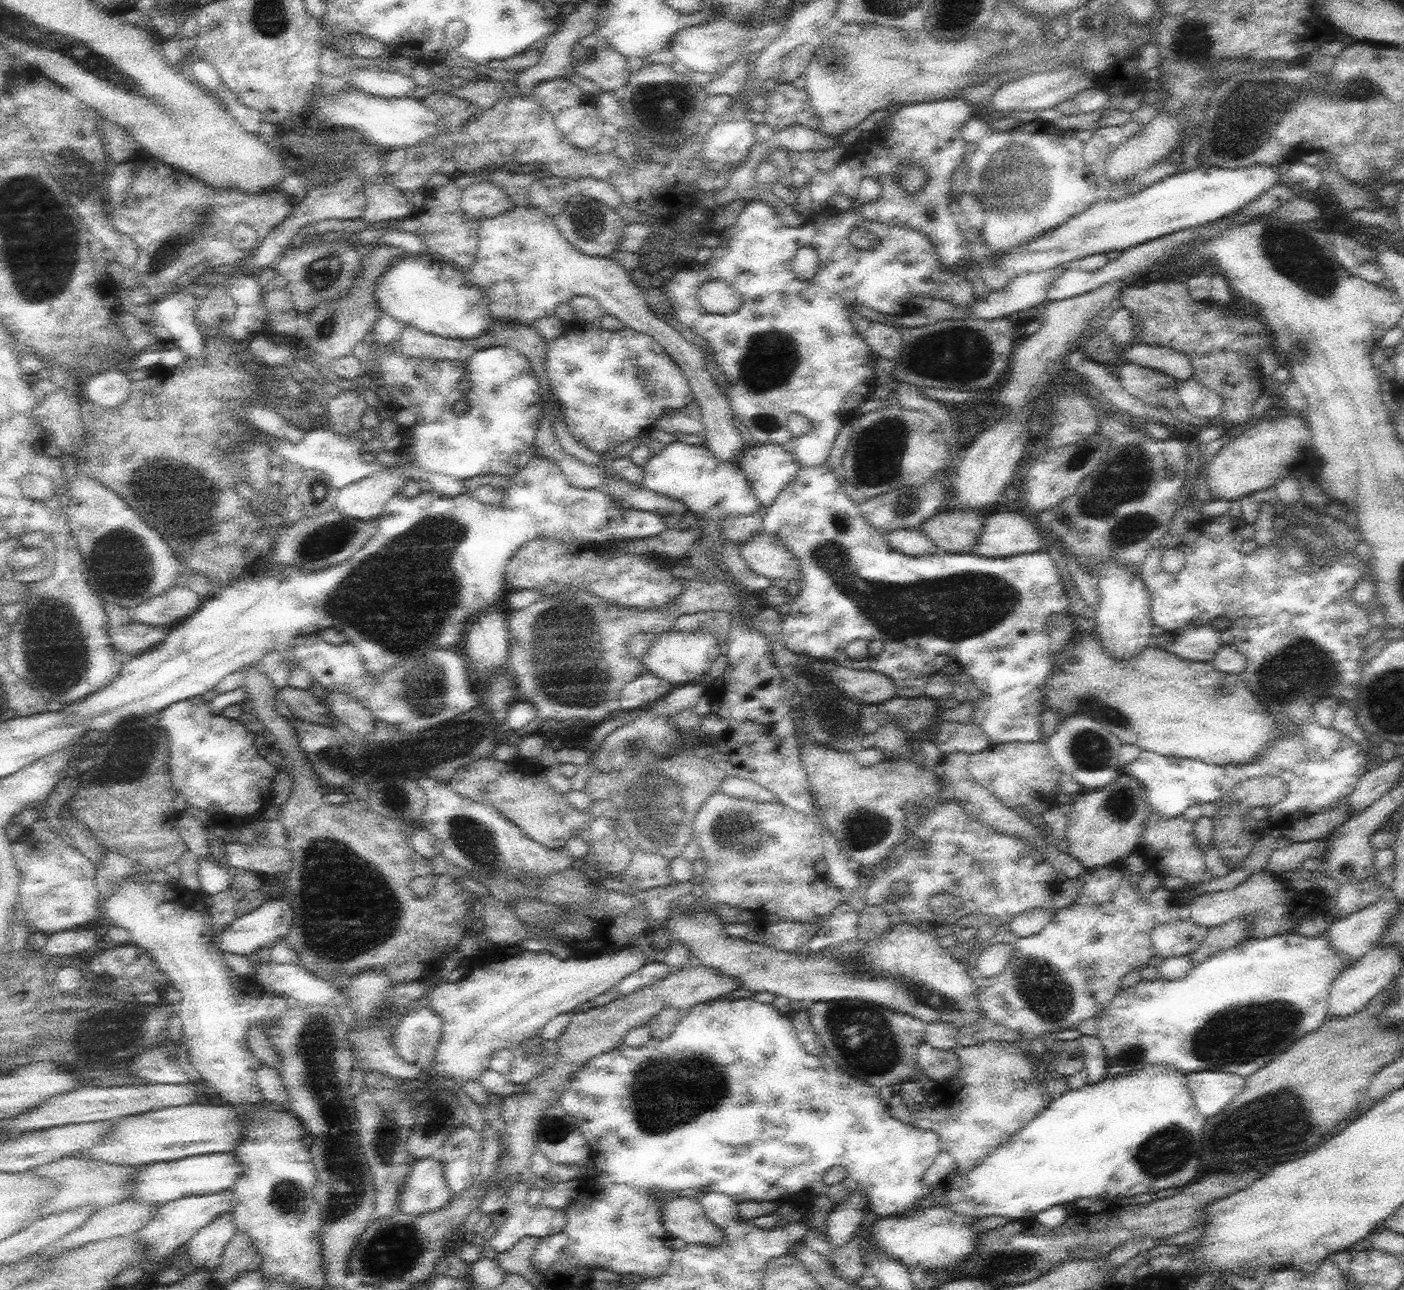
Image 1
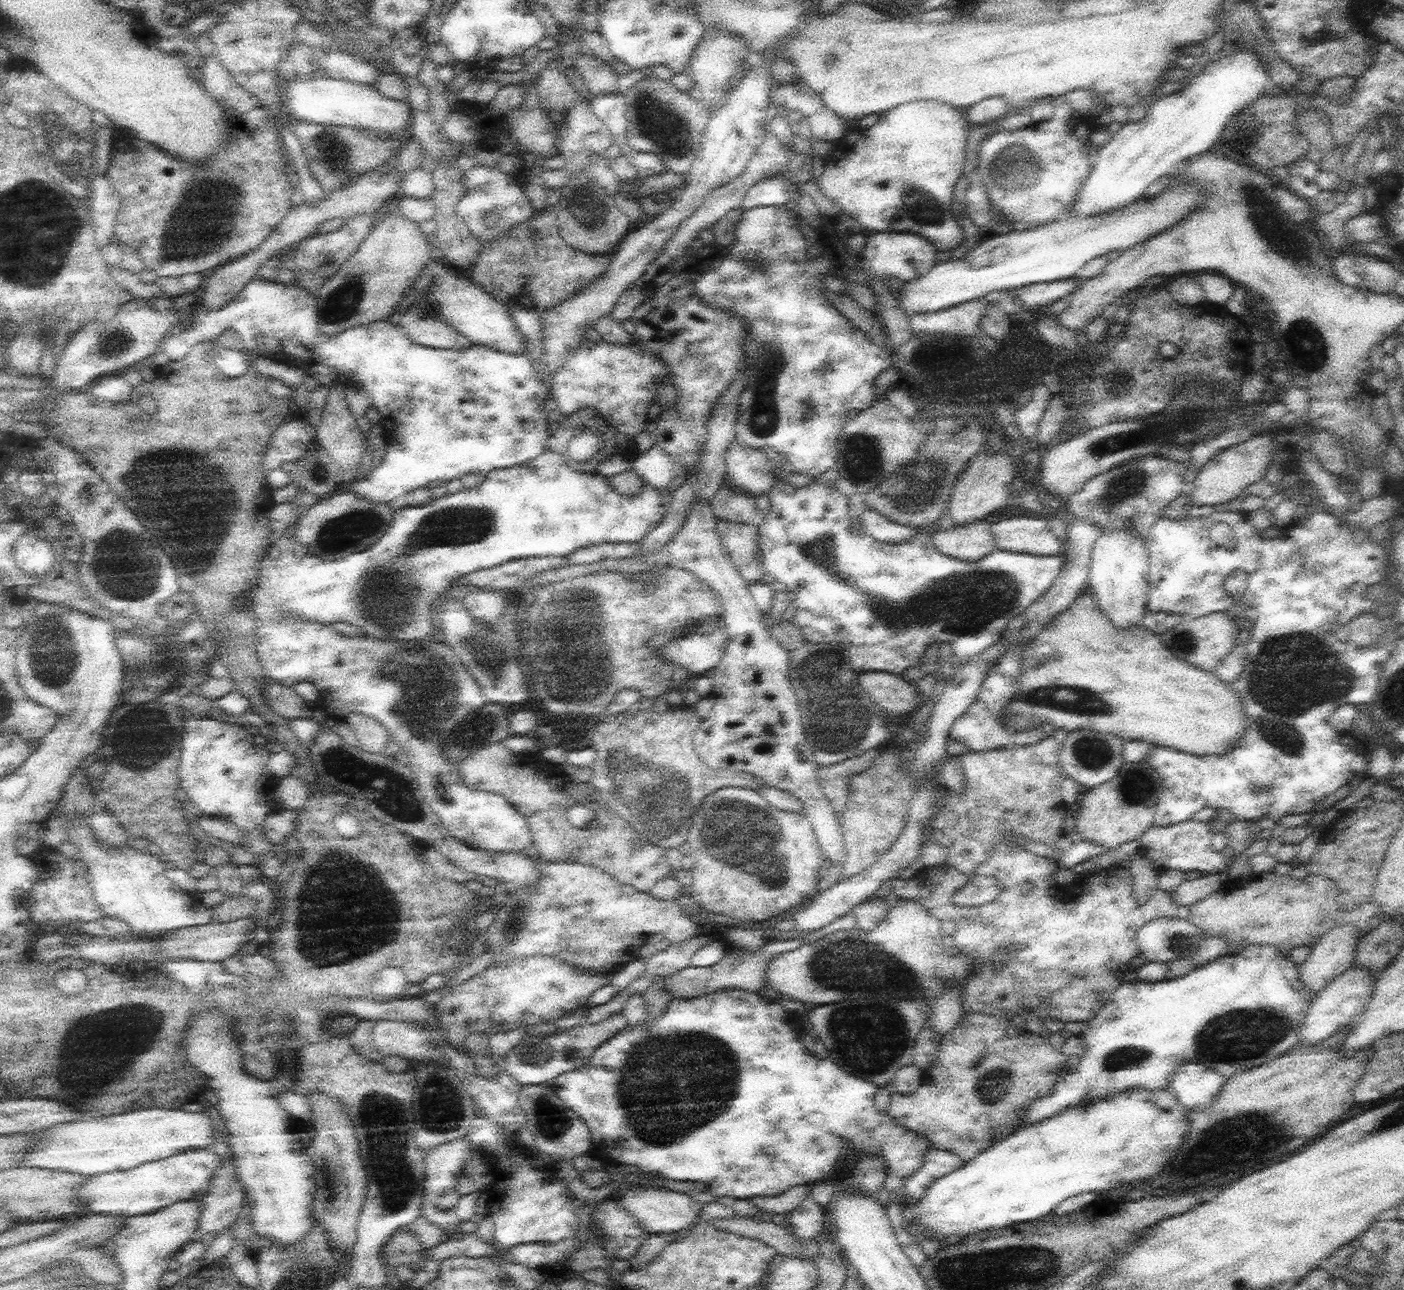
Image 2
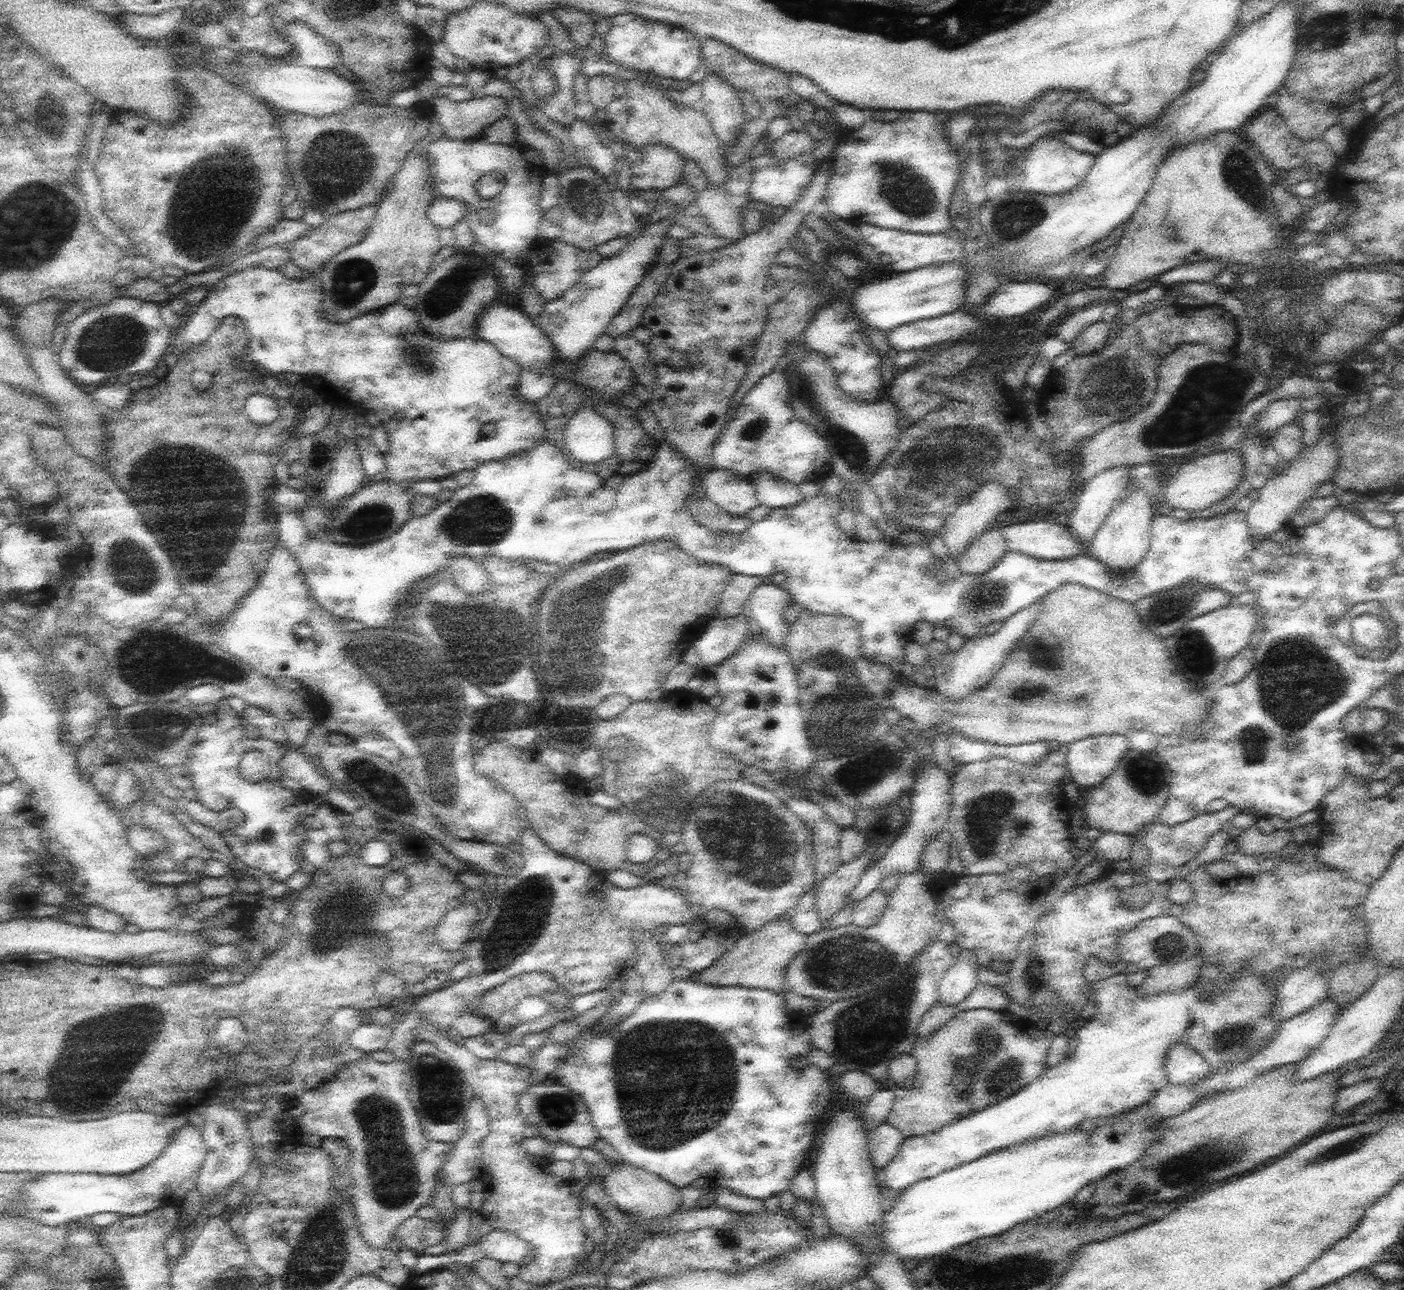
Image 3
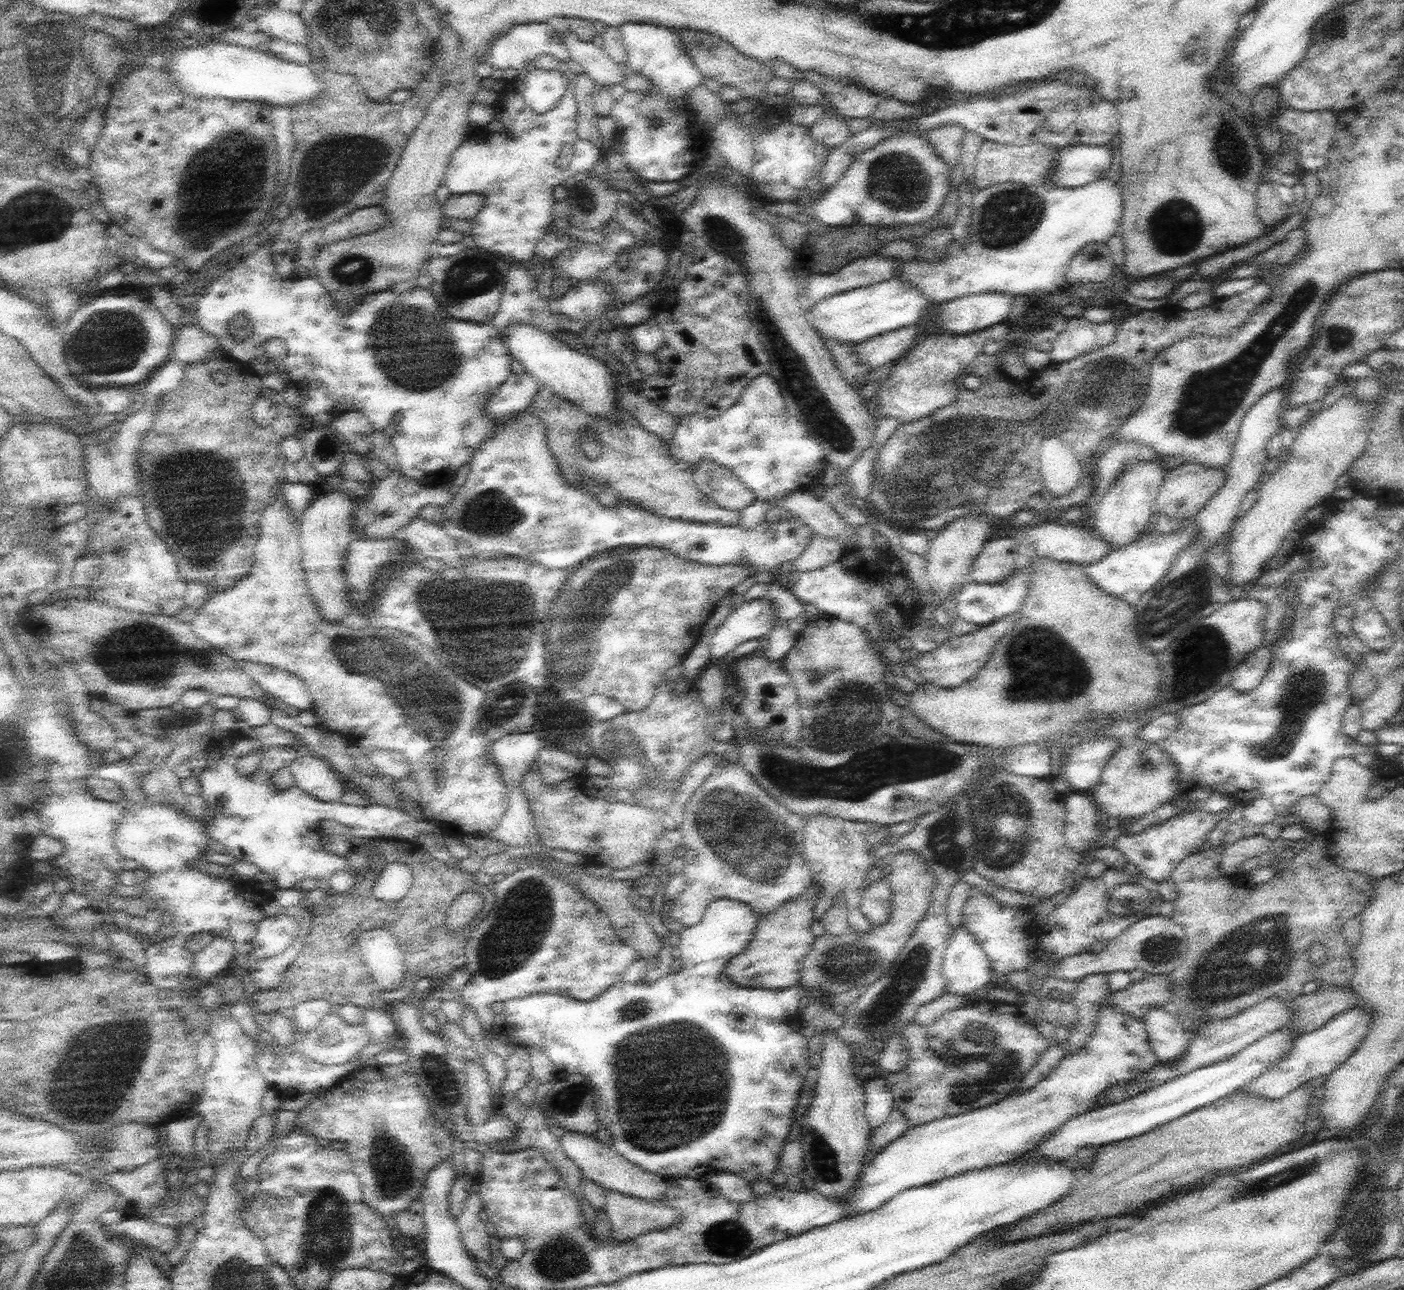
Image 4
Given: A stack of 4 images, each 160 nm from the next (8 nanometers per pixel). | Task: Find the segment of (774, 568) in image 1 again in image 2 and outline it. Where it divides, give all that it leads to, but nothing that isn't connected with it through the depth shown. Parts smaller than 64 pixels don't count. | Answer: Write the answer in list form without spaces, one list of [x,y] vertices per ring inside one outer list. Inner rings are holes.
[[[760,494],[755,499],[757,512],[750,523],[735,524],[716,519],[716,531],[722,539],[723,548],[748,585],[762,581],[766,573],[759,557],[758,528],[769,512],[769,494]]]

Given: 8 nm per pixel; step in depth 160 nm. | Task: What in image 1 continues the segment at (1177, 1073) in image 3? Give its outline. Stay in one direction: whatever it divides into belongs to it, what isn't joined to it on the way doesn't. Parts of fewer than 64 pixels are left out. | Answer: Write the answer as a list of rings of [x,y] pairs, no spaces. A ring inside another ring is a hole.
[[[1202,1070],[1186,1075],[1197,1109],[1208,1119],[1219,1115],[1242,1092],[1246,1077]]]

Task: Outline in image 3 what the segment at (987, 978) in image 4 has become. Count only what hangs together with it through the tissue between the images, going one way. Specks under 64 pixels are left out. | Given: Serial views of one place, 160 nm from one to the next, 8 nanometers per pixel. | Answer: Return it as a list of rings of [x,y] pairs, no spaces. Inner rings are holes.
[[[963,949],[954,955],[956,963],[946,971],[943,980],[939,984],[938,1002],[942,1006],[956,1006],[972,995],[975,989],[981,989],[978,980],[977,962],[973,951]]]

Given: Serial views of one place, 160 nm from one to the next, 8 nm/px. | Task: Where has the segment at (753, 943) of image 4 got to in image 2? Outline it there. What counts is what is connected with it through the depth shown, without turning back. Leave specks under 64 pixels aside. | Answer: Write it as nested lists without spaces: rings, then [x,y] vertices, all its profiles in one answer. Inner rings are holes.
[[[802,937],[793,940],[769,939],[768,942],[757,950],[752,950],[748,955],[728,955],[724,956],[720,963],[710,967],[688,966],[682,971],[670,974],[665,981],[666,991],[672,999],[690,999],[700,997],[725,989],[741,989],[749,992],[758,992],[767,988],[766,970],[778,954],[786,954],[790,950],[797,950],[804,945]]]

